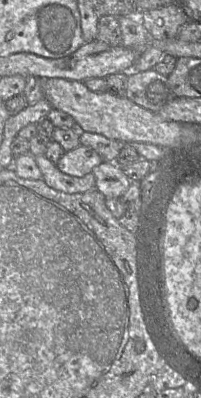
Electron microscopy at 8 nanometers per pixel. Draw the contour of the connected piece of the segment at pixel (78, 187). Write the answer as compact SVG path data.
M44 155L35 156L35 161L42 172L42 179L55 190L65 193L83 193L96 187L92 172L83 177L70 176L61 172L57 164L52 163Z

